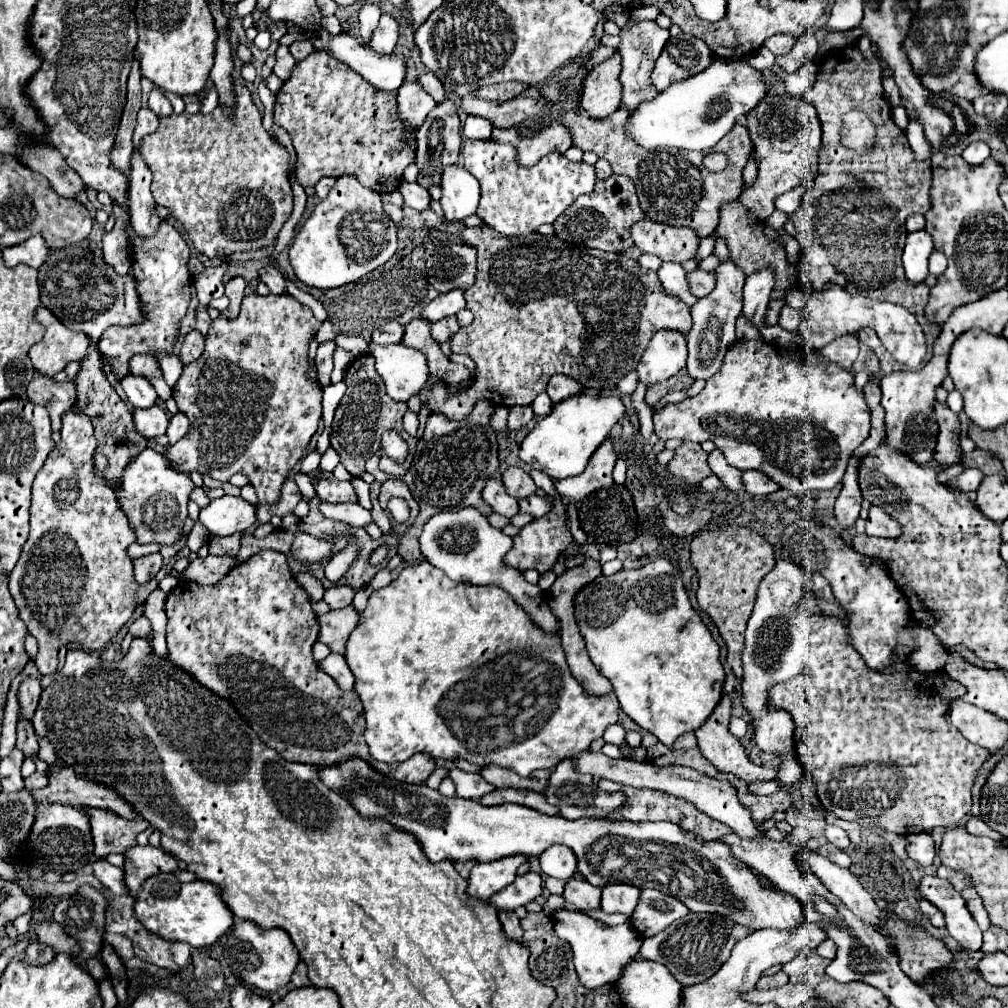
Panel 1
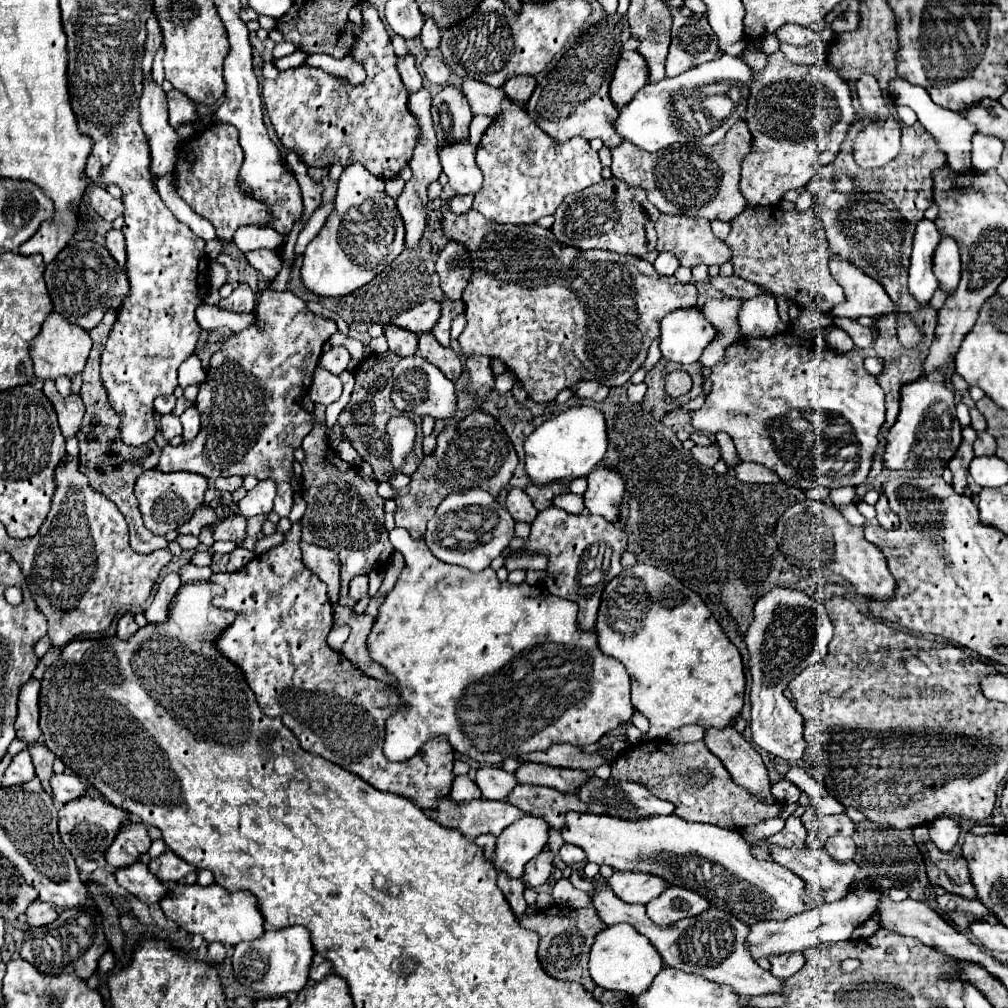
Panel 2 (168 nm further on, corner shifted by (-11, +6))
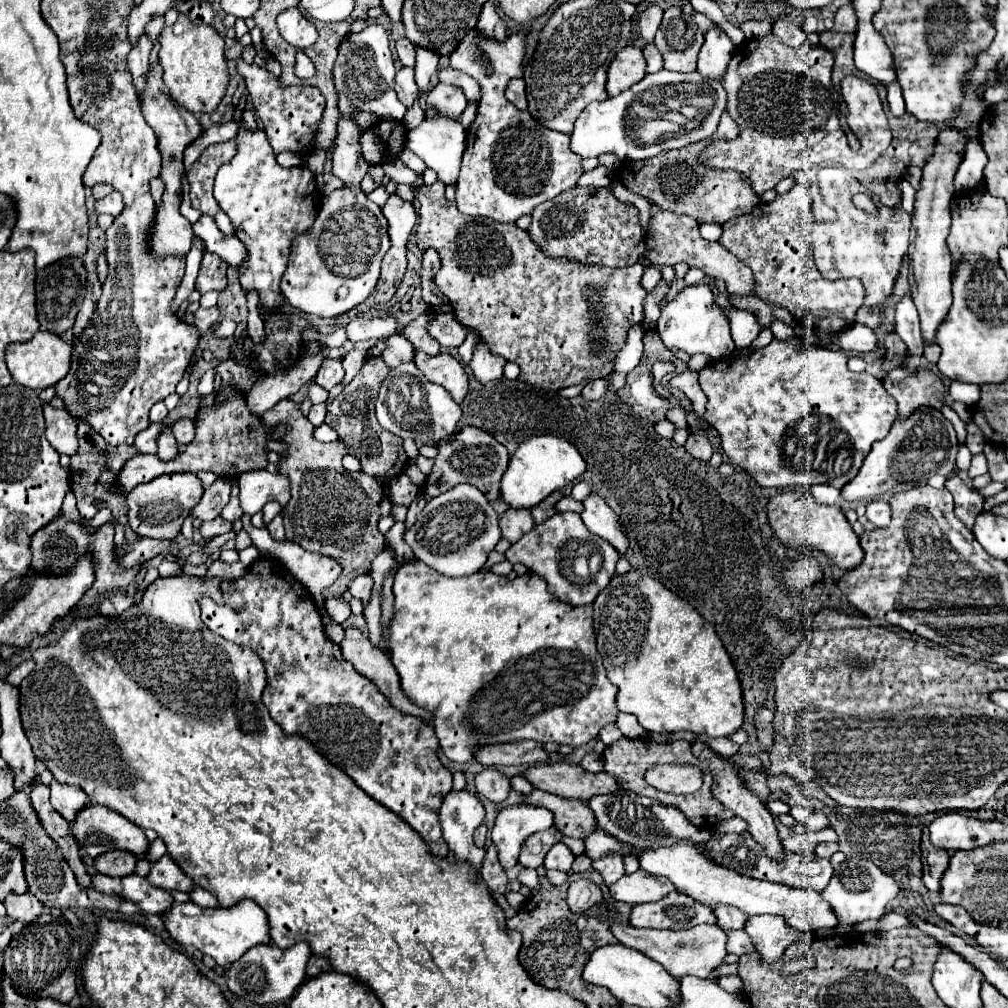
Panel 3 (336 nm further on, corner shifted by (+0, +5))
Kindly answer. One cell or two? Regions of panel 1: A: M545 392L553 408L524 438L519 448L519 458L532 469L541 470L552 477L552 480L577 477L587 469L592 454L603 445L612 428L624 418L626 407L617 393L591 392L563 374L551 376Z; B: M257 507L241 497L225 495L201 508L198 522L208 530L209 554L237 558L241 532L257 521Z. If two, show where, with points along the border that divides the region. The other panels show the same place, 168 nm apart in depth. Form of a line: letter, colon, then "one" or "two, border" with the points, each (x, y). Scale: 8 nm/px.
A: two, border (586, 390), (565, 397), (553, 404)
B: two, border (240, 533), (237, 532), (224, 536), (212, 534), (210, 536)

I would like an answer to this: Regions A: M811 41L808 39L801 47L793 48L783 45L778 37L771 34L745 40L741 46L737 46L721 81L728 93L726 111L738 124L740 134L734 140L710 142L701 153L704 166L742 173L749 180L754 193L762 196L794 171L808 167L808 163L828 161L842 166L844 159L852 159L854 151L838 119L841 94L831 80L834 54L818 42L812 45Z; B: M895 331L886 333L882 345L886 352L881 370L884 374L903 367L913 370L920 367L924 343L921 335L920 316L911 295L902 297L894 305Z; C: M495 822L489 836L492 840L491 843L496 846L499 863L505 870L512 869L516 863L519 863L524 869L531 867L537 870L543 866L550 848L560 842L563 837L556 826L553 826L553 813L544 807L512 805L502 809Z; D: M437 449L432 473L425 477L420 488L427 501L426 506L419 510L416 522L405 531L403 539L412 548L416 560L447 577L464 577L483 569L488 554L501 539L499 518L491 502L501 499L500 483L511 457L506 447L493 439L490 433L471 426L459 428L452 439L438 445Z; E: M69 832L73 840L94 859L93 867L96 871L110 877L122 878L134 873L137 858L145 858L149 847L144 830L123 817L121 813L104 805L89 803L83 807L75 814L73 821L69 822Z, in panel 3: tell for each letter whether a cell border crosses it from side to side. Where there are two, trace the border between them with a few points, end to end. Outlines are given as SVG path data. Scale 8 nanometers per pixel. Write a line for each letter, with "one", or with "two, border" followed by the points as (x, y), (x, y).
A: one
B: two, border (895, 331), (906, 348), (903, 365)
C: two, border (552, 826), (535, 832), (523, 844), (517, 858), (518, 862)
D: two, border (427, 501), (452, 485), (461, 482), (473, 484), (491, 501)
E: two, border (137, 857), (127, 849), (116, 848), (102, 852), (93, 858)

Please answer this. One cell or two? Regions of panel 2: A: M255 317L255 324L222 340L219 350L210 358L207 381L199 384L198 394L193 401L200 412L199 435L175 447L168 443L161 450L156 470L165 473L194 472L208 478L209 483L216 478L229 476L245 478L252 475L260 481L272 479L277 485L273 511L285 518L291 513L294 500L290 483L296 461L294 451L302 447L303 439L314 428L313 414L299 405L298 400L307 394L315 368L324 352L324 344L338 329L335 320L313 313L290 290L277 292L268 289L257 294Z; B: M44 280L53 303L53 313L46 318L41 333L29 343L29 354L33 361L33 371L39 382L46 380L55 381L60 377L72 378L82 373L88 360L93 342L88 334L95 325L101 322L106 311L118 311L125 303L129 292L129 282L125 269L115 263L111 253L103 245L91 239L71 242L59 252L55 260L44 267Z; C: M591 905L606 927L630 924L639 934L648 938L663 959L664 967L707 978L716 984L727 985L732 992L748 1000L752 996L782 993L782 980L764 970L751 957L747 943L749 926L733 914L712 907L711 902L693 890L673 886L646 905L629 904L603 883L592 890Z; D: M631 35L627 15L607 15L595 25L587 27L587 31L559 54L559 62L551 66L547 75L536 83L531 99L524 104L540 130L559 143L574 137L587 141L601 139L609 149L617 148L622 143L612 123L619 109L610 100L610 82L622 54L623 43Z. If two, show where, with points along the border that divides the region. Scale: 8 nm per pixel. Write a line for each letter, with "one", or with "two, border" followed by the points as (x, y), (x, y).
A: one
B: two, border (54, 311), (81, 327), (87, 333)
C: two, border (646, 905), (646, 915), (658, 924), (674, 923), (678, 919), (698, 915), (712, 907)
D: one

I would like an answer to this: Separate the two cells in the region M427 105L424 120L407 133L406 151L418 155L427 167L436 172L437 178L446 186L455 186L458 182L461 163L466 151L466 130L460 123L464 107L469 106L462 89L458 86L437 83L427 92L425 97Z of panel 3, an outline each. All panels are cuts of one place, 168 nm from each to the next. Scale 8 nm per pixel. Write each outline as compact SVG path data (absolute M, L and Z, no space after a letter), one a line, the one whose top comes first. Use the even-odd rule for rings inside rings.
M442 82L437 83L423 98L426 99L427 103L425 106L426 118L441 115L447 120L459 120L464 107L469 106L460 87Z
M435 115L424 120L407 133L406 151L418 155L427 167L436 172L437 178L446 186L455 186L458 182L461 163L466 151L466 130L459 120L447 120L446 117Z

